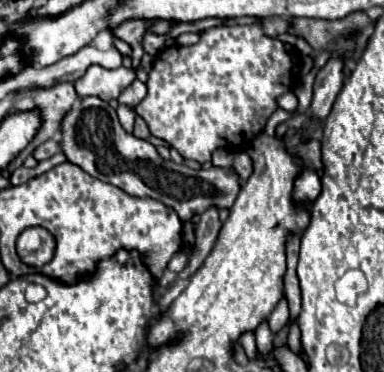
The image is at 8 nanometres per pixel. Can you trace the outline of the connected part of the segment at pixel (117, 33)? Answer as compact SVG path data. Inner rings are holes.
M123 22L123 26L117 26L111 34L119 40L125 40L127 44L131 44L132 48L132 68L139 66L140 60L144 55L143 34L145 30L151 26L143 26L143 22Z

